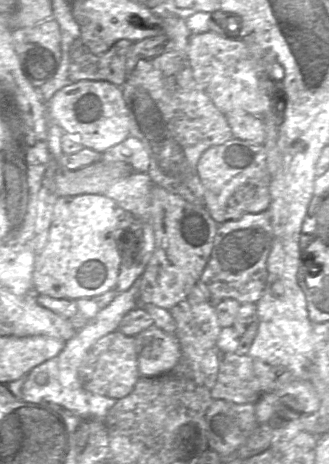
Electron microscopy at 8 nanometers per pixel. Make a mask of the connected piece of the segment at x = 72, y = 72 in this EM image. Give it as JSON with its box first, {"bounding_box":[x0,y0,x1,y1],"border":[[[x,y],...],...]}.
{"bounding_box":[68,37,130,87],"border":[[[82,37],[76,38],[69,52],[68,82],[95,81],[121,87],[125,81],[125,61],[130,41],[119,41],[100,57],[94,56]]]}

